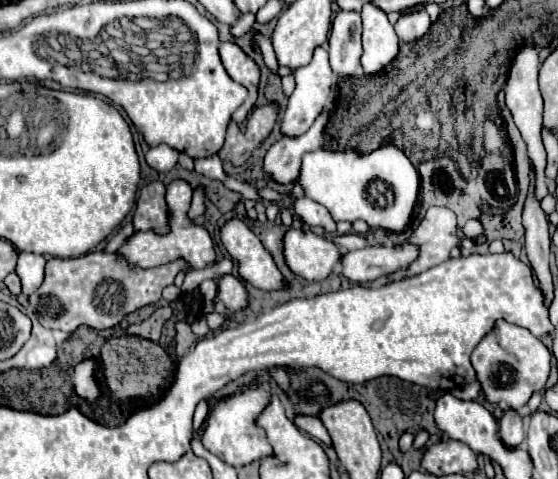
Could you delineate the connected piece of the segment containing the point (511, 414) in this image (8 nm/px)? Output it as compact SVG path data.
M505 410L499 420L499 434L507 446L519 446L525 438L525 422L517 410Z

